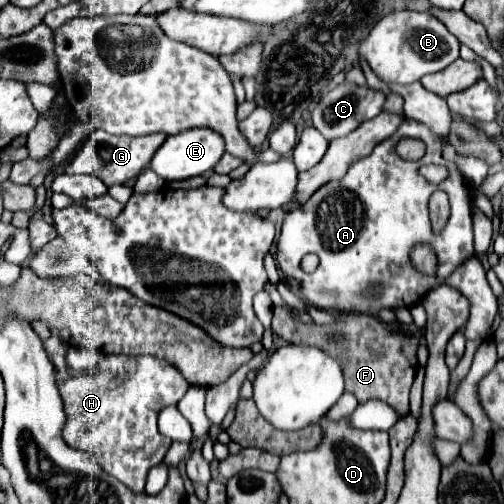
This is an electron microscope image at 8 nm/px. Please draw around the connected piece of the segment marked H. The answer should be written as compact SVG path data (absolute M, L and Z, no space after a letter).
M107 354L87 374L59 382L59 392L61 392L63 404L65 404L65 414L67 414L63 440L71 448L85 450L107 474L115 476L119 482L123 482L133 492L143 492L147 472L153 466L163 462L163 458L171 446L171 440L165 438L157 428L157 416L163 408L177 406L177 402L185 396L189 386L191 384L183 378L179 368L175 368L167 360L159 360L153 356Z

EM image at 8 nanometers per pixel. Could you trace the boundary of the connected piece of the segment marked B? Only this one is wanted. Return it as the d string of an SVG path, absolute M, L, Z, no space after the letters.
M395 10L383 16L367 38L359 42L359 56L367 60L379 80L387 84L411 84L421 80L425 74L439 72L455 62L459 58L459 42L445 24L429 12Z

